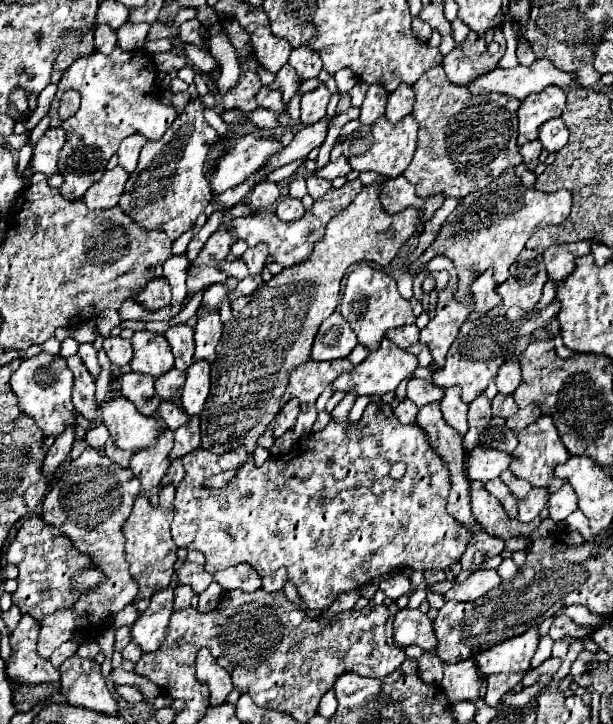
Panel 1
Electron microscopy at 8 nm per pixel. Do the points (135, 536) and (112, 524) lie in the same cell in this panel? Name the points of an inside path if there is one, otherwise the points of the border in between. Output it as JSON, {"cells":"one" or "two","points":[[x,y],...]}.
{"cells":"two","points":[[138,591],[138,583],[135,583],[135,580],[132,578],[129,564],[125,559],[125,538],[122,526],[132,513],[134,502],[141,493]]}

